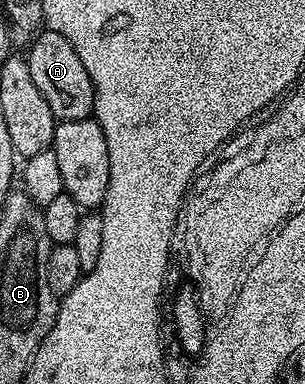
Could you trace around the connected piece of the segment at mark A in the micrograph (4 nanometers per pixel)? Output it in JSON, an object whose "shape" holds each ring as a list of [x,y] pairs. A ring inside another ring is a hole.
{"shape":[[[43,29],[32,39],[35,40],[31,48],[25,51],[29,73],[33,73],[33,81],[37,89],[41,89],[41,97],[45,97],[49,109],[53,109],[56,120],[88,118],[95,110],[95,86],[89,73],[85,73],[85,65],[81,65],[81,57],[77,57],[77,49],[73,49],[73,45],[69,45],[69,41],[56,31]]]}

